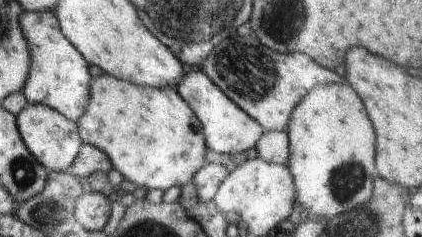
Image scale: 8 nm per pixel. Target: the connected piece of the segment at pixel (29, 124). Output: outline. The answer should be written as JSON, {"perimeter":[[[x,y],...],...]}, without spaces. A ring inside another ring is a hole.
{"perimeter":[[[31,103],[25,105],[25,108],[16,116],[16,123],[19,134],[29,152],[48,171],[56,173],[69,171],[83,143],[76,123],[71,122],[47,105],[32,105]]]}

